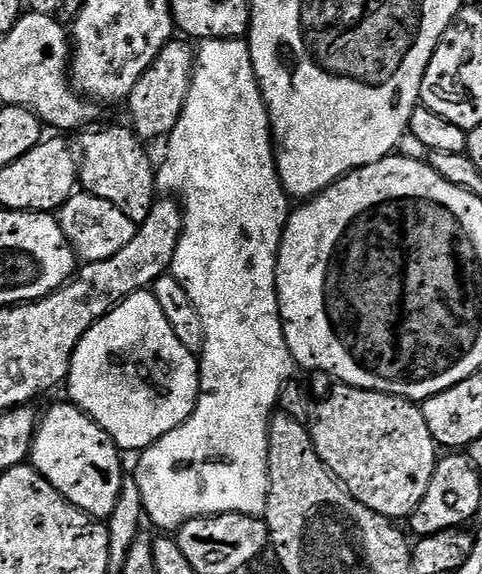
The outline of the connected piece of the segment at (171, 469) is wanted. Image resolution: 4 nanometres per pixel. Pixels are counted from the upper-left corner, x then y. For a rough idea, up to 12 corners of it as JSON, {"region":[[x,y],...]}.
{"region":[[245,39],[197,45],[156,188],[204,322],[145,519],[261,517],[292,211]]}

